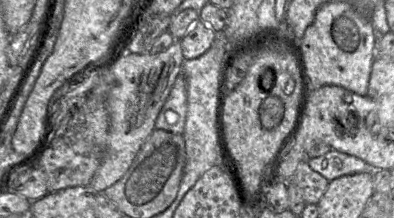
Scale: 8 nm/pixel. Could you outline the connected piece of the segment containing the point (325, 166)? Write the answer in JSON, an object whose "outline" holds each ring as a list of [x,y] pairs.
{"outline":[[[331,149],[323,156],[310,158],[308,165],[329,182],[344,175],[362,172],[372,174],[372,170],[375,170],[365,161],[334,149]]]}

